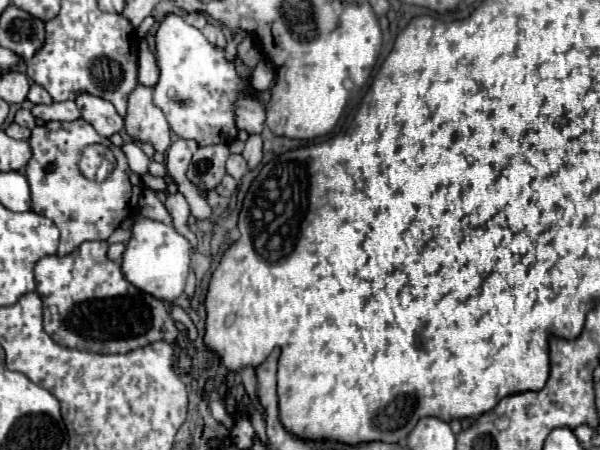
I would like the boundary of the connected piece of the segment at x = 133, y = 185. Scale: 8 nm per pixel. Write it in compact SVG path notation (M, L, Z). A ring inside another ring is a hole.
M80 120L74 122L50 122L36 126L30 138L32 158L26 164L26 178L32 192L32 210L54 220L60 230L58 254L66 256L86 240L108 240L124 218L138 212L138 196L142 182L138 176L130 176L126 156L108 138L102 138L94 128ZM90 144L104 144L114 152L116 168L104 182L94 182L82 176L78 168L80 154Z

